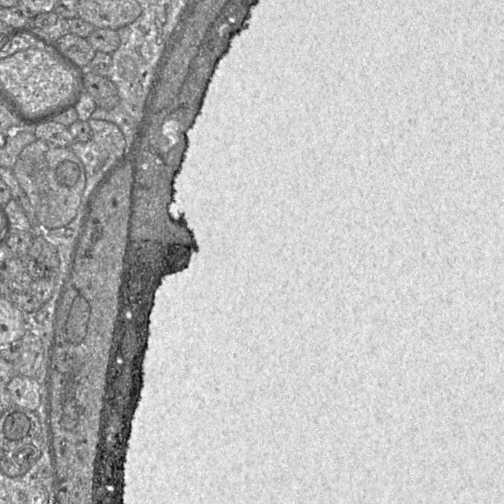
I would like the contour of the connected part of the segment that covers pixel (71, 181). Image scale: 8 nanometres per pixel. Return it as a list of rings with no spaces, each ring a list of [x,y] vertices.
[[[36,139],[23,148],[12,171],[34,210],[40,230],[62,227],[75,217],[82,202],[86,177],[81,160],[69,146]]]

